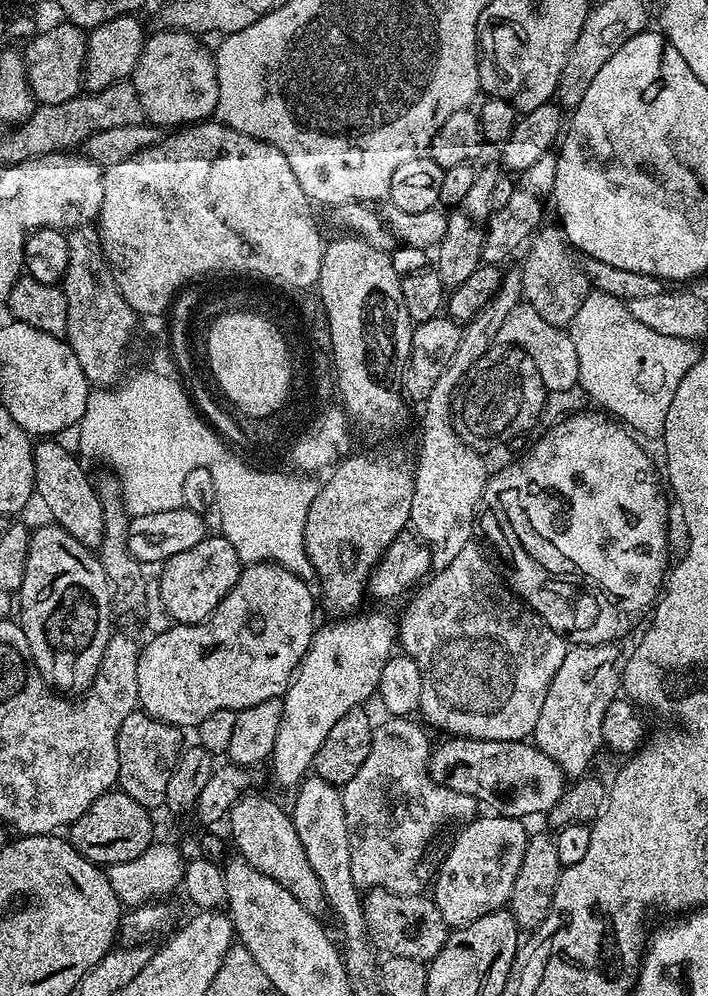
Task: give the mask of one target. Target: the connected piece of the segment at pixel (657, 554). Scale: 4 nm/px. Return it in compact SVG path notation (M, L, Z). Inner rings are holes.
M603 411L576 412L565 420L560 420L517 464L508 464L500 473L493 475L484 485L483 503L486 507L482 512L485 525L504 524L504 528L490 528L491 535L498 542L509 542L503 550L512 551L512 560L528 560L532 564L532 580L540 584L540 592L532 592L532 600L528 607L543 616L545 622L555 632L563 634L573 645L578 644L611 644L620 639L635 626L644 611L655 605L662 589L666 584L666 573L670 568L668 560L668 504L664 501L665 489L662 480L656 477L656 468L650 457L644 453L641 441L623 423L609 418ZM489 508L496 508L496 520L492 523L492 512ZM516 544L524 548L524 552L516 552Z

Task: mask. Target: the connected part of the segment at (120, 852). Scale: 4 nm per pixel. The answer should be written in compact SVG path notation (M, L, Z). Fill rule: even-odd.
M113 790L103 792L90 807L67 829L67 839L90 862L101 866L130 862L138 858L154 843L152 836L152 816L125 792Z

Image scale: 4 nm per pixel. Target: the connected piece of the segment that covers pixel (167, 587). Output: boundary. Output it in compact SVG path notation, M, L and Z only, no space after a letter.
M209 534L198 546L174 554L165 560L159 573L162 601L165 610L177 624L201 624L215 612L216 607L230 594L242 571L242 561L223 534Z

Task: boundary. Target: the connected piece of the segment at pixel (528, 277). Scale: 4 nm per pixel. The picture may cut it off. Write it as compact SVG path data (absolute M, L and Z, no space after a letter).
M559 226L541 227L531 237L527 250L528 254L521 269L523 299L530 306L534 306L534 310L538 310L538 314L542 314L546 322L557 326L571 325L574 314L578 314L582 302L586 302L590 285L583 267L577 261L576 264L572 261L573 253L570 251L564 229Z

